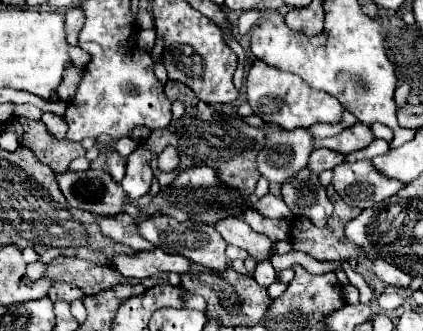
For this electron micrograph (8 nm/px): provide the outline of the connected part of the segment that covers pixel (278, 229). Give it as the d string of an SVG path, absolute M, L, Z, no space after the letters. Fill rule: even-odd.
M250 210L244 214L244 222L248 222L252 230L266 234L274 242L290 240L290 224L286 220L268 220L268 218L262 218L256 210Z

